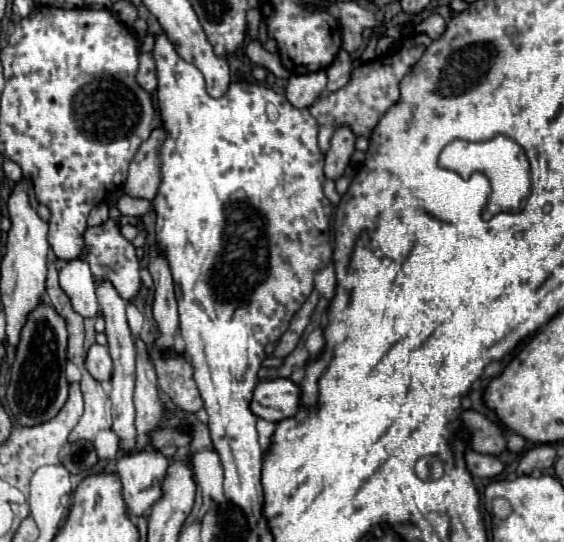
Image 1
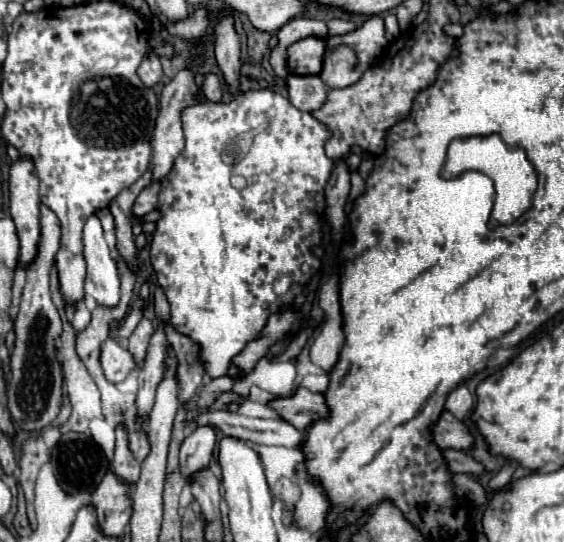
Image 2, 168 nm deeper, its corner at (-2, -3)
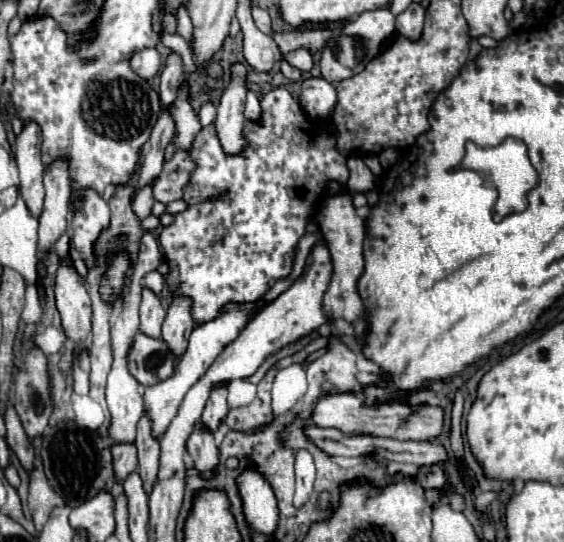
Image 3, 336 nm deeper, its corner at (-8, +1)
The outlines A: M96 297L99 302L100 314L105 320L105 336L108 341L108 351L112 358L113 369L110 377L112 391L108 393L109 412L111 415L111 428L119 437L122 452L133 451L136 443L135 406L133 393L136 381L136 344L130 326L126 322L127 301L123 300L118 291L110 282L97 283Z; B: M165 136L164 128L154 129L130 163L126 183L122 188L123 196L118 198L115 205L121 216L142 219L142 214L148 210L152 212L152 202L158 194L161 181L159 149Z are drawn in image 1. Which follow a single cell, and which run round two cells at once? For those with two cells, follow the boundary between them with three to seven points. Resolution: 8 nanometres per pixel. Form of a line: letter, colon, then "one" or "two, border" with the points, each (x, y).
A: one
B: two, border (123, 194), (143, 198), (151, 202)

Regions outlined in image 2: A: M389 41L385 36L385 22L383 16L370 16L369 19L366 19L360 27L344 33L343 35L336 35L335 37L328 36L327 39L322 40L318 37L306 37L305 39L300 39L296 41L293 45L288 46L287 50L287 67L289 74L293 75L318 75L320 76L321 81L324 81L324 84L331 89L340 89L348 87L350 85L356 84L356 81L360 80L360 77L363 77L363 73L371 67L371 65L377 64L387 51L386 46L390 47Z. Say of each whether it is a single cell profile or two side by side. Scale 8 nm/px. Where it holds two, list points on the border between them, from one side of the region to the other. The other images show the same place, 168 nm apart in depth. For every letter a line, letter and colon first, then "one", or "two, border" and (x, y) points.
A: two, border (325, 40), (322, 57), (319, 73)

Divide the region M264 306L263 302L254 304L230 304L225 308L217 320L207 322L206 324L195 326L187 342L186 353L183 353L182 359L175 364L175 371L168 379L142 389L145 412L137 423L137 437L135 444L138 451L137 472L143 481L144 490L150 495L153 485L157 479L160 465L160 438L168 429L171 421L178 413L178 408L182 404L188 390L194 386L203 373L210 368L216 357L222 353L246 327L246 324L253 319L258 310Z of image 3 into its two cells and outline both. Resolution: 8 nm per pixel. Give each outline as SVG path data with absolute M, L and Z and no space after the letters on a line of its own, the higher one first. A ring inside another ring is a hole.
M263 302L254 304L230 304L225 308L217 320L207 322L206 324L195 326L187 342L186 353L183 353L182 359L175 364L175 371L168 379L142 389L145 413L152 421L152 430L154 437L161 438L166 432L168 425L174 420L178 413L178 408L182 404L188 390L194 386L203 373L210 368L216 357L222 353L246 327L246 324L253 319L258 310L264 306Z
M145 412L137 423L135 444L139 461L137 472L143 481L145 493L150 495L160 465L160 438L154 437L152 421Z

